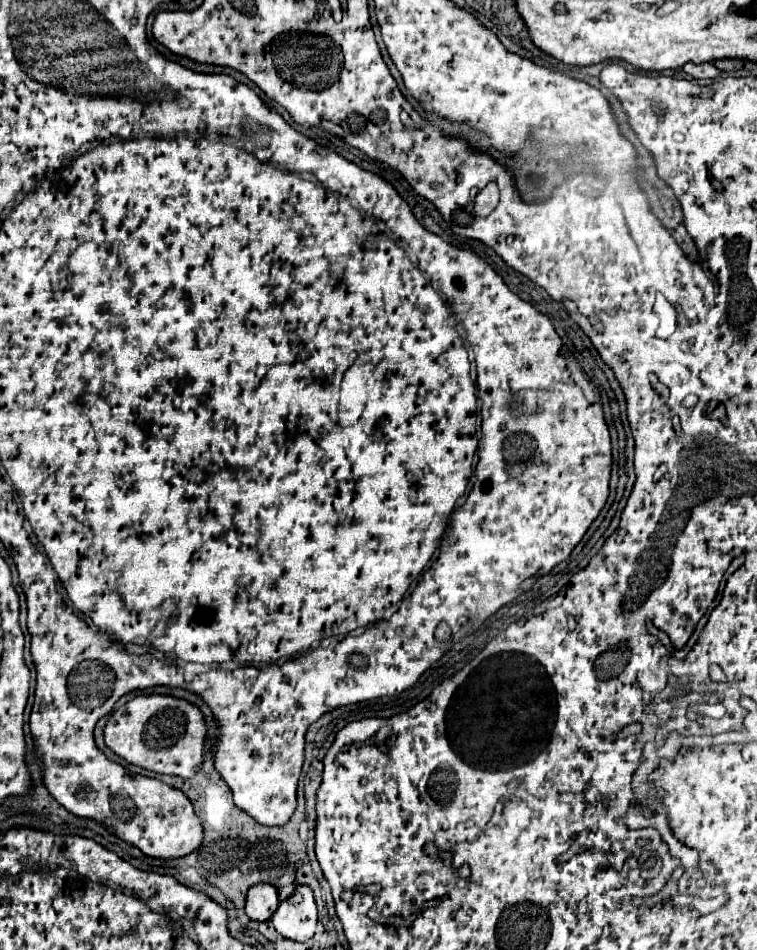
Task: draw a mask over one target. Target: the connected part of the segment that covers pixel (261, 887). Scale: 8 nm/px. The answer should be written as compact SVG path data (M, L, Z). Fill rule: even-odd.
M256 884L246 896L246 916L250 920L266 922L278 908L278 892L272 884Z

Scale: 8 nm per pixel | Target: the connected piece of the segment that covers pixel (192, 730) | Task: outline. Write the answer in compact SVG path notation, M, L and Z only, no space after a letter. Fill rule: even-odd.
M142 694L110 716L104 728L104 740L110 750L130 764L156 774L192 778L200 770L206 750L206 718L202 710L188 700L164 694Z

